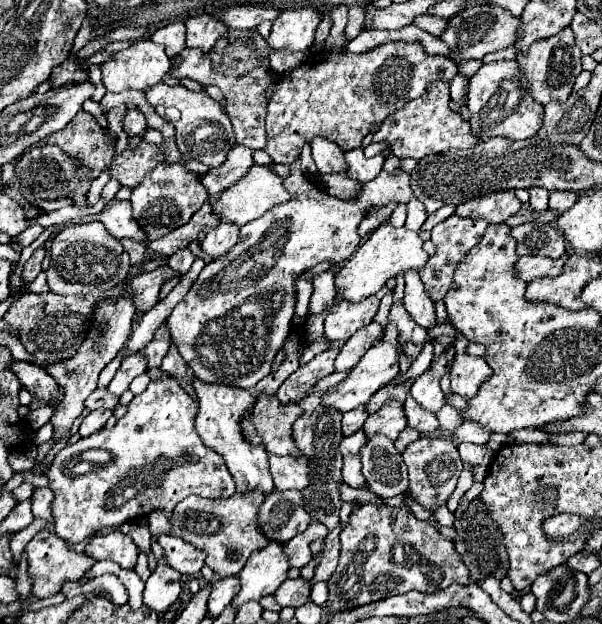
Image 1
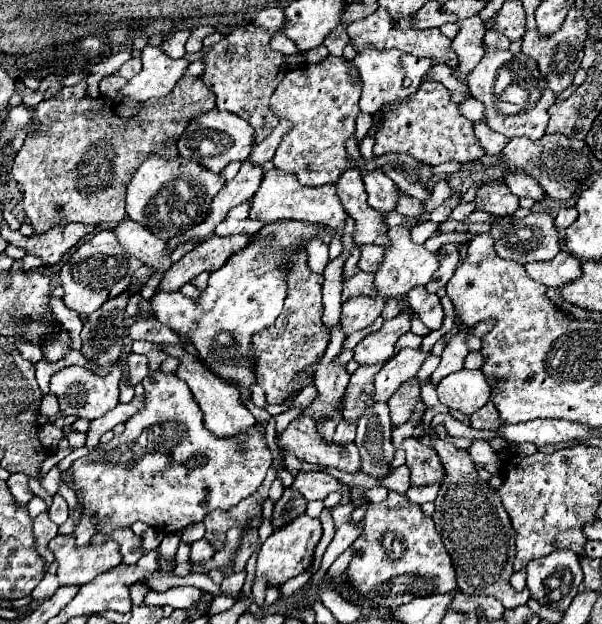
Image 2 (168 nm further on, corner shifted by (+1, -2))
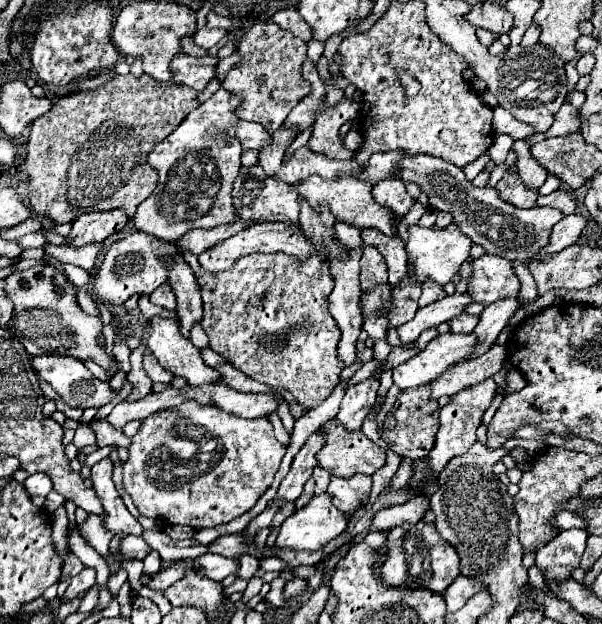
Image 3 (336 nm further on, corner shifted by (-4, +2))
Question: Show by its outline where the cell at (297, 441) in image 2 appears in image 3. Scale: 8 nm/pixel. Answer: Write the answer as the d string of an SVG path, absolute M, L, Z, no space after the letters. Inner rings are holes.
M336 418L322 424L320 434L324 436L324 446L322 446L320 452L316 452L316 460L332 476L344 476L346 478L346 476L352 476L352 474L358 474L358 472L372 476L386 462L386 454L376 442L372 442L362 430L358 430L358 432L344 430L342 424Z

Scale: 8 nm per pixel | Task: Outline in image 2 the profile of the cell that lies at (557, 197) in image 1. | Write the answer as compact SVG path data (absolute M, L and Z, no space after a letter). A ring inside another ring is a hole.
M561 208L557 218L555 218L555 226L559 230L565 230L565 228L569 228L575 222L575 218L577 218L577 210L575 208Z

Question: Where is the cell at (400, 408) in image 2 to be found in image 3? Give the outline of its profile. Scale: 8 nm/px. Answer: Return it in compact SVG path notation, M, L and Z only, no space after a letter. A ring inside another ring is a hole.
M494 344L484 356L452 364L450 368L446 368L446 372L440 378L430 382L432 400L436 400L440 396L452 396L468 386L474 386L474 384L498 374L502 370L504 362L506 362L506 346Z

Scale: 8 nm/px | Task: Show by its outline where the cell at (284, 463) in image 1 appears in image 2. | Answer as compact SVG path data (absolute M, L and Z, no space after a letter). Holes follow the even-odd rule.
M305 472L295 476L293 488L299 490L305 500L325 500L331 492L341 490L341 482L327 472Z

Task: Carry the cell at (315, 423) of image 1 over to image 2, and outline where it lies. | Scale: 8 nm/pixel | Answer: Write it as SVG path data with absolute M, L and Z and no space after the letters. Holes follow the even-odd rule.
M335 326L331 330L331 344L325 350L325 356L319 360L315 368L315 388L319 390L317 400L313 406L309 406L303 414L311 416L317 422L317 430L325 440L331 440L335 434L335 426L339 424L341 414L337 412L337 404L345 394L349 372L345 370L345 364L335 364L337 356L343 350L345 332L341 326Z

